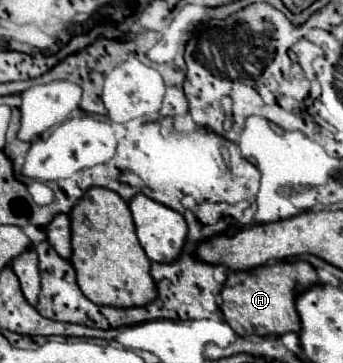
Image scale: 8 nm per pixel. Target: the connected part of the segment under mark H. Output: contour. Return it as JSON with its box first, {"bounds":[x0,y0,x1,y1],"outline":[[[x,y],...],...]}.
{"bounds":[220,261,318,335],"outline":[[[280,261],[274,265],[262,265],[250,271],[232,271],[222,287],[220,311],[224,321],[236,331],[236,335],[284,335],[300,329],[300,317],[294,307],[294,299],[318,283],[314,267],[306,261]]]}

